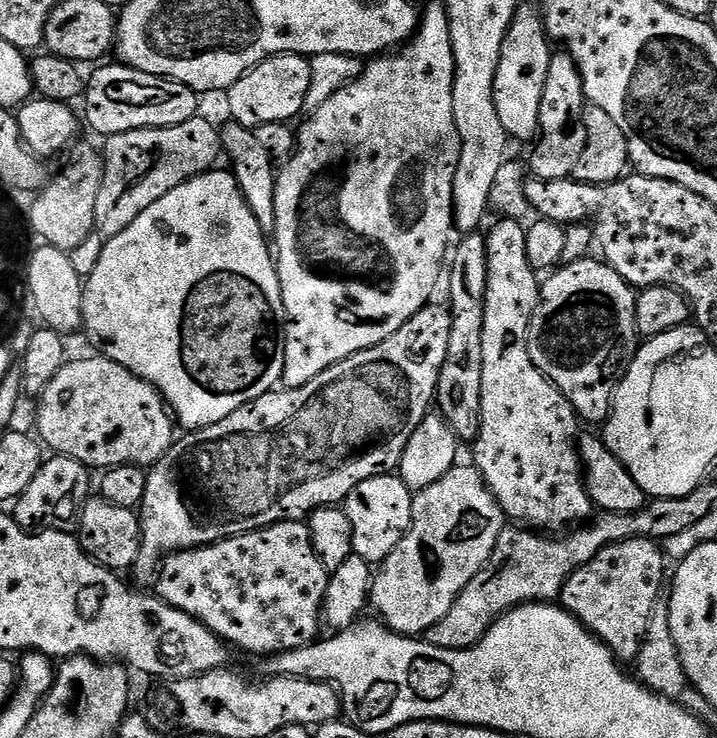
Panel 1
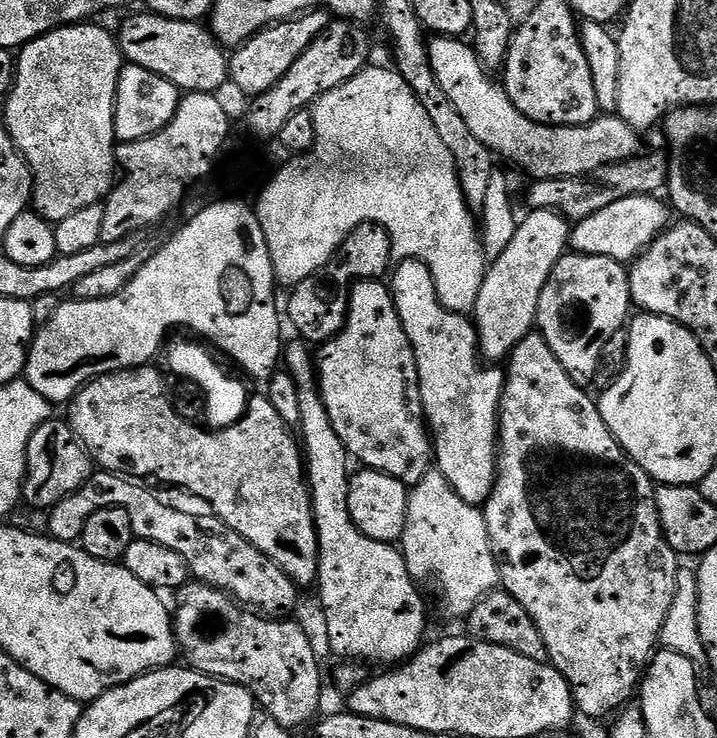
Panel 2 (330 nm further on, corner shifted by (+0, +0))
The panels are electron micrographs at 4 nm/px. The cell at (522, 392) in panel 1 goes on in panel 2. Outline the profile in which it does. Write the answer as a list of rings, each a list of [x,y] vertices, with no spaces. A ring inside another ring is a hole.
[[[539,331],[529,332],[525,340],[518,342],[518,346],[506,361],[504,393],[500,399],[496,481],[490,498],[482,505],[482,511],[486,530],[490,534],[492,553],[496,556],[496,563],[500,565],[503,591],[511,594],[522,606],[522,610],[526,610],[526,614],[532,616],[534,626],[538,626],[538,634],[542,634],[542,642],[548,651],[547,663],[553,664],[562,674],[562,678],[566,678],[576,703],[577,713],[581,717],[584,715],[592,720],[600,720],[603,716],[611,717],[625,707],[631,701],[628,700],[631,696],[633,699],[644,679],[644,673],[661,643],[666,614],[670,614],[670,602],[676,589],[678,557],[666,542],[660,525],[656,488],[652,477],[647,476],[642,466],[628,459],[628,455],[624,453],[606,422],[602,422],[599,403],[593,397],[591,400],[584,392],[587,391],[574,383],[562,362],[554,358],[554,350],[550,350],[546,338],[541,336]]]

